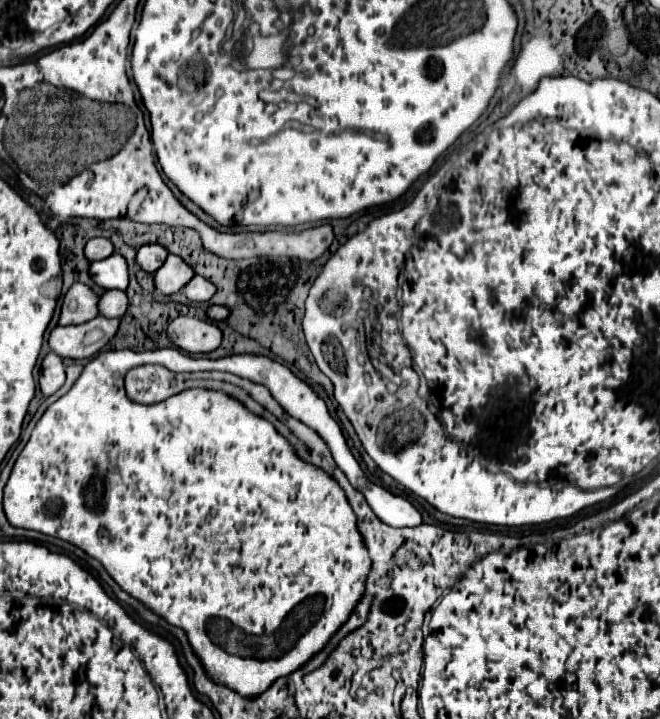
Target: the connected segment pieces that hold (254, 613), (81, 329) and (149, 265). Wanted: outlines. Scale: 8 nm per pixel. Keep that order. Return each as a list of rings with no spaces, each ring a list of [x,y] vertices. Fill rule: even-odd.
[[[162,348],[162,350],[154,350],[154,352],[142,352],[142,354],[132,352],[132,350],[100,352],[96,358],[92,358],[84,366],[82,378],[74,382],[74,386],[68,390],[68,394],[64,394],[62,398],[58,398],[54,404],[50,404],[46,408],[46,412],[38,420],[36,428],[32,430],[32,438],[28,440],[28,444],[24,446],[24,450],[20,452],[20,456],[12,468],[10,480],[4,488],[4,512],[10,520],[10,524],[14,524],[16,528],[28,528],[28,530],[36,530],[36,532],[42,532],[48,536],[62,538],[62,540],[82,548],[88,556],[100,560],[104,564],[104,568],[108,570],[108,574],[122,586],[122,590],[126,590],[140,602],[144,602],[148,608],[152,608],[156,614],[160,614],[172,626],[186,630],[194,652],[198,652],[198,656],[200,656],[206,672],[210,672],[212,680],[218,680],[218,684],[226,684],[228,688],[238,690],[238,694],[242,694],[242,696],[258,696],[276,678],[288,676],[290,672],[298,670],[312,654],[320,652],[324,648],[324,644],[328,642],[328,638],[348,620],[348,614],[354,610],[356,602],[364,594],[364,580],[370,570],[370,556],[358,536],[356,516],[354,516],[342,488],[338,488],[338,484],[334,484],[334,480],[328,478],[324,472],[318,472],[318,468],[312,468],[310,464],[302,462],[296,456],[294,448],[274,430],[274,426],[270,422],[258,418],[256,414],[246,410],[240,402],[226,396],[224,392],[210,392],[210,390],[202,388],[185,390],[164,402],[154,404],[154,406],[136,404],[136,402],[128,400],[126,396],[124,377],[130,368],[142,366],[142,364],[160,364],[160,366],[168,368],[170,372],[204,372],[204,370],[232,372],[240,378],[266,386],[270,390],[272,398],[292,418],[304,422],[308,428],[312,428],[316,434],[320,434],[320,438],[328,444],[338,468],[342,468],[342,472],[350,480],[350,484],[358,492],[362,492],[364,498],[368,498],[368,506],[372,508],[374,514],[378,514],[378,518],[384,524],[394,526],[394,528],[418,526],[418,524],[422,524],[422,516],[406,498],[394,496],[388,490],[384,490],[382,486],[376,486],[366,478],[360,464],[352,456],[338,422],[330,416],[324,400],[306,382],[302,382],[298,376],[294,376],[280,362],[274,362],[266,356],[252,356],[252,354],[234,354],[234,356],[226,356],[220,360],[208,360],[208,358],[192,358],[176,348]]]
[[[96,316],[82,326],[56,326],[50,332],[48,346],[60,358],[84,360],[94,356],[116,334],[120,320]]]
[[[150,244],[150,246],[142,246],[138,248],[138,254],[136,254],[136,262],[140,264],[140,268],[144,272],[150,272],[154,274],[156,268],[160,268],[166,260],[168,252],[162,248],[162,246],[156,246],[156,244]]]

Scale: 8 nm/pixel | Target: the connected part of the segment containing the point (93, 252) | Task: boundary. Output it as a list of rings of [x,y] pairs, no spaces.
[[[92,238],[86,242],[86,248],[84,248],[84,256],[86,260],[104,260],[106,256],[110,256],[114,252],[112,248],[112,242],[106,240],[106,238]]]

